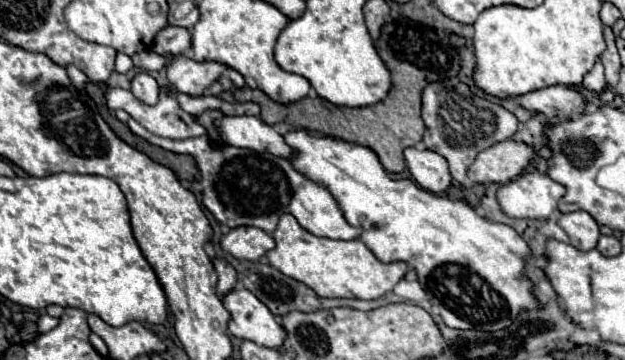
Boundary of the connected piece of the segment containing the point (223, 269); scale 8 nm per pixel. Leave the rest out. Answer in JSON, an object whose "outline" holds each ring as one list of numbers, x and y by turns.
{"outline":[[213,260,213,266,217,270,219,282,217,282,217,296,223,298,227,292,231,292,237,286,237,272,235,268,225,260]]}

